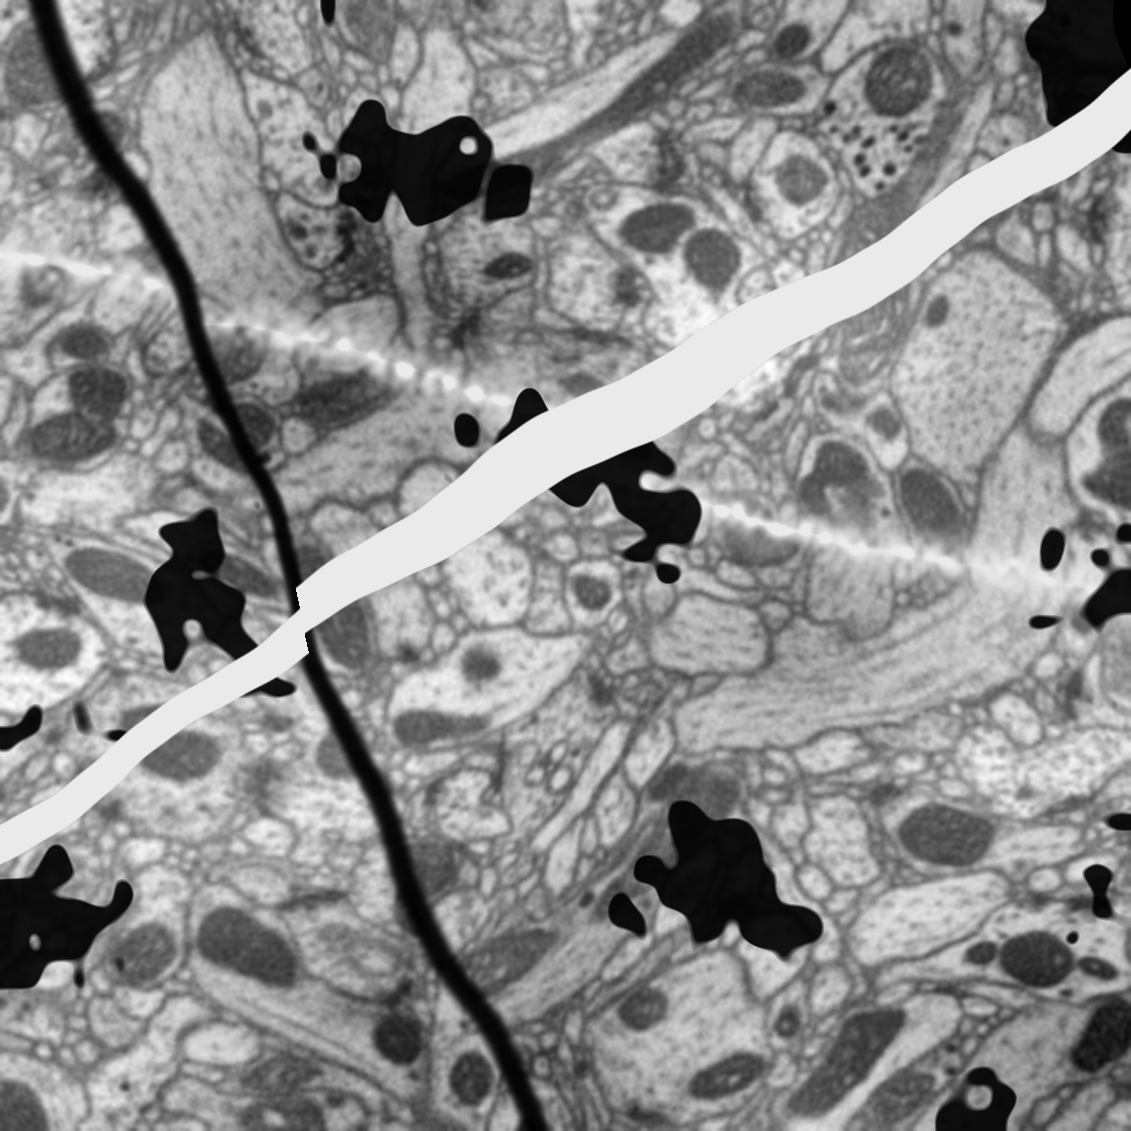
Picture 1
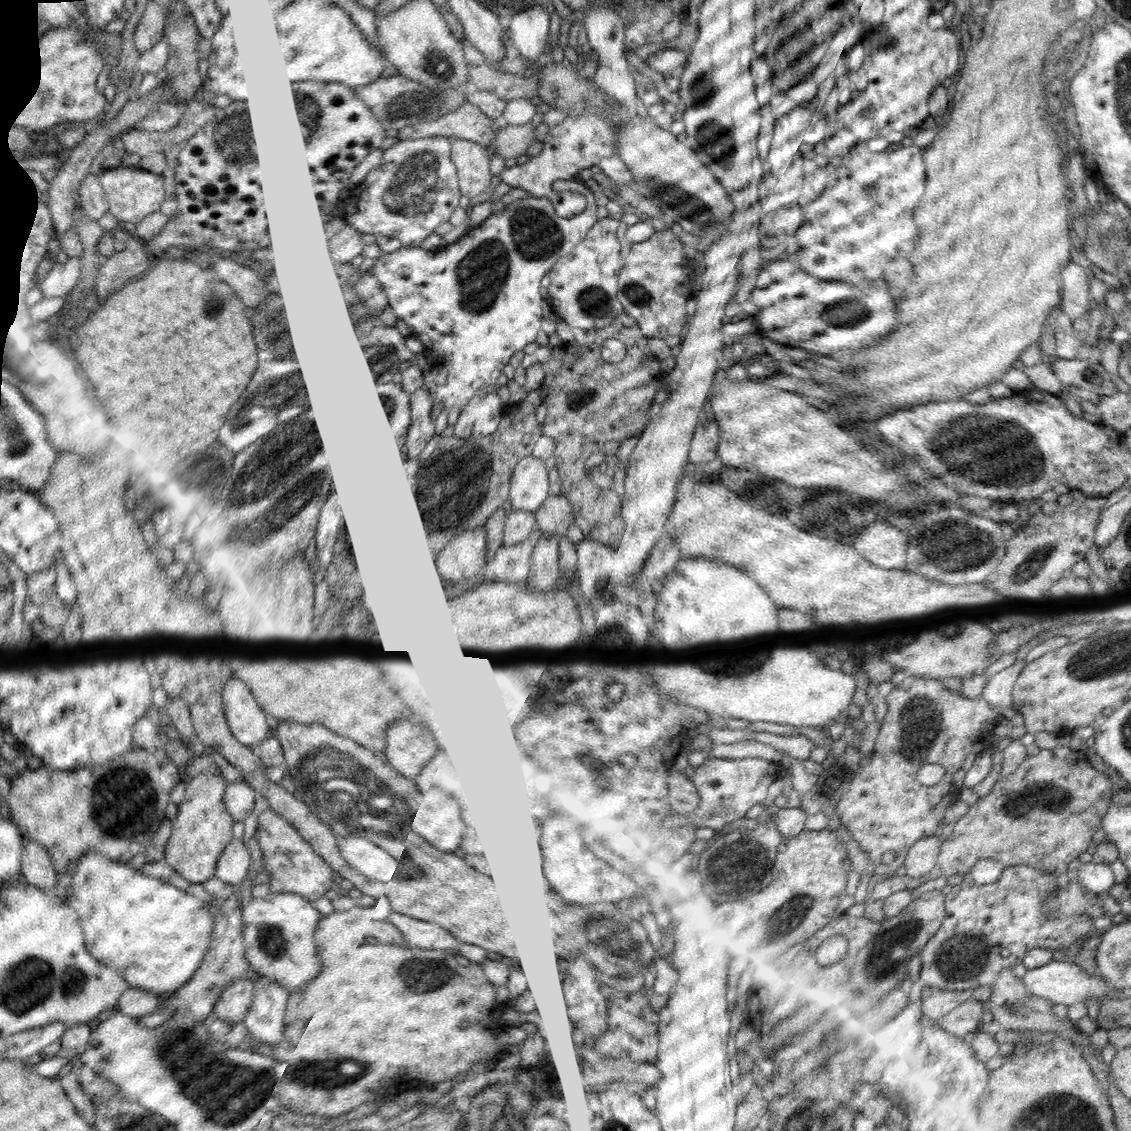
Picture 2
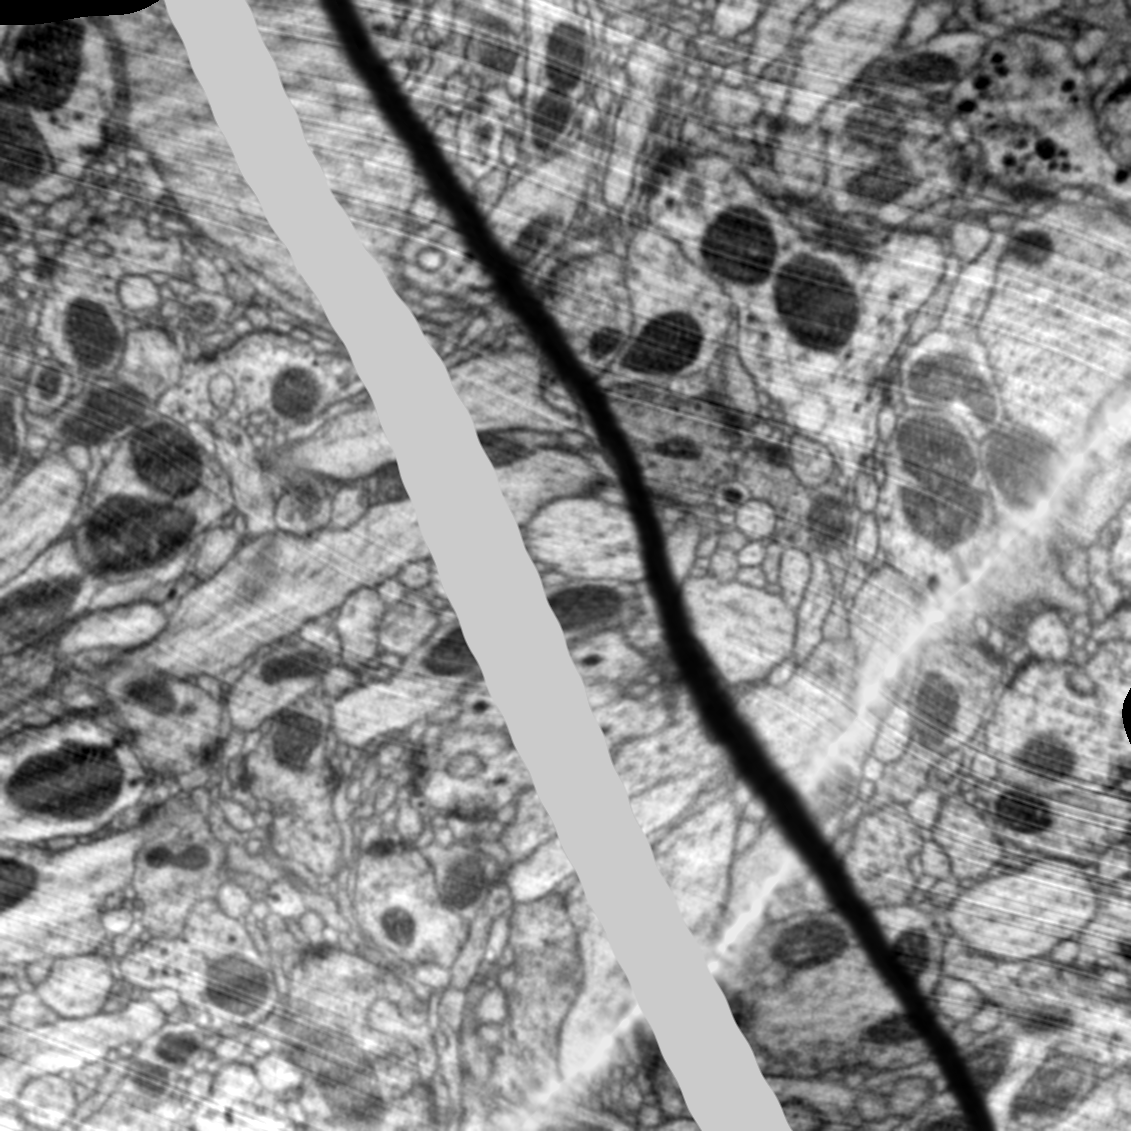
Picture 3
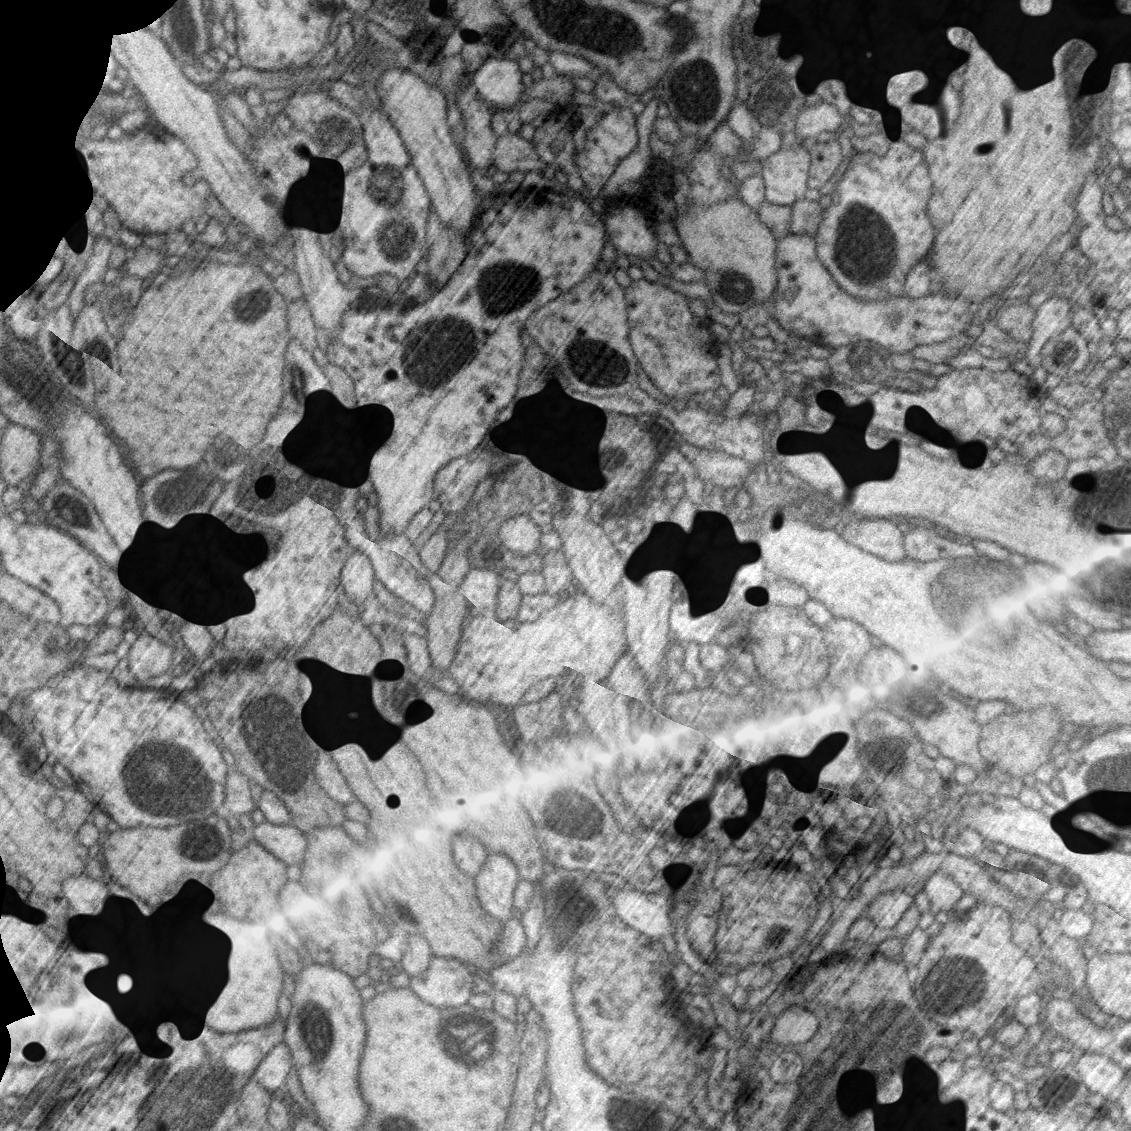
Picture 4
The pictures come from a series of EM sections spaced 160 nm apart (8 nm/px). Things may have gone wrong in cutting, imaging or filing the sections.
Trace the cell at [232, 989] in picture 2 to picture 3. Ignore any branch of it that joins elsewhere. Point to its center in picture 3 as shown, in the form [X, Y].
[957, 998]

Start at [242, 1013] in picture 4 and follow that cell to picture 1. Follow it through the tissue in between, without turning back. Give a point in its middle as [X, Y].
[917, 918]

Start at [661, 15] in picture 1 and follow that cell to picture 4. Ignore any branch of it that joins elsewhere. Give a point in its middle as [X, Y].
[499, 81]

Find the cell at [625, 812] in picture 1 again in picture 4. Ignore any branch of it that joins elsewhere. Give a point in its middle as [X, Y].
[497, 881]

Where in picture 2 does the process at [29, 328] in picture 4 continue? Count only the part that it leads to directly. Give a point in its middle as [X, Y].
[61, 281]

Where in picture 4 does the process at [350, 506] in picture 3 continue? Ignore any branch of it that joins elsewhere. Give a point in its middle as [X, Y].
[879, 537]

